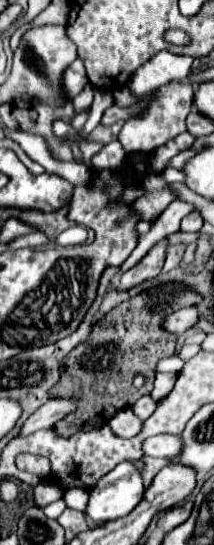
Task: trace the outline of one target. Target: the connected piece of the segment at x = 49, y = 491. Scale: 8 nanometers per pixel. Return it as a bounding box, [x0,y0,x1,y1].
[34,482,62,508]

